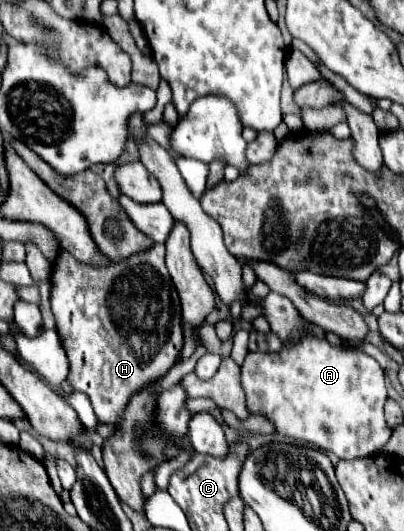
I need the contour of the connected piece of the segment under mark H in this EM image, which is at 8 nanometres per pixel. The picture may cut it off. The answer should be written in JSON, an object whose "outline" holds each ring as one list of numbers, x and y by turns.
{"outline":[[155,242,145,250,145,256,133,254,127,260,109,260,103,266,79,264,75,256,61,250,51,272,51,310,69,358,67,382,89,396,99,422,121,422,131,396,161,380,181,356,183,318,179,314,179,294,165,268,165,244]]}

